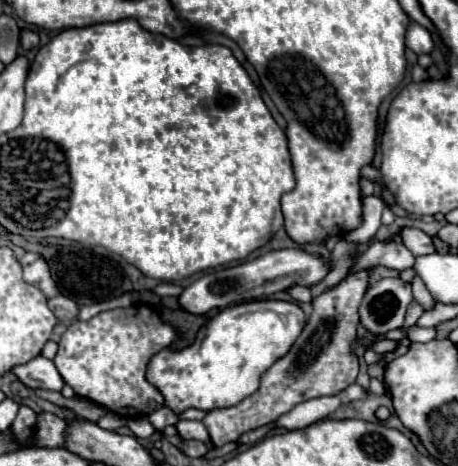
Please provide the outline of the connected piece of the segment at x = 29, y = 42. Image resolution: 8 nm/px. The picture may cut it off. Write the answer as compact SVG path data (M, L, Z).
M22 31L20 33L20 43L22 43L24 51L30 51L30 49L34 49L34 47L40 45L40 37L34 31Z

